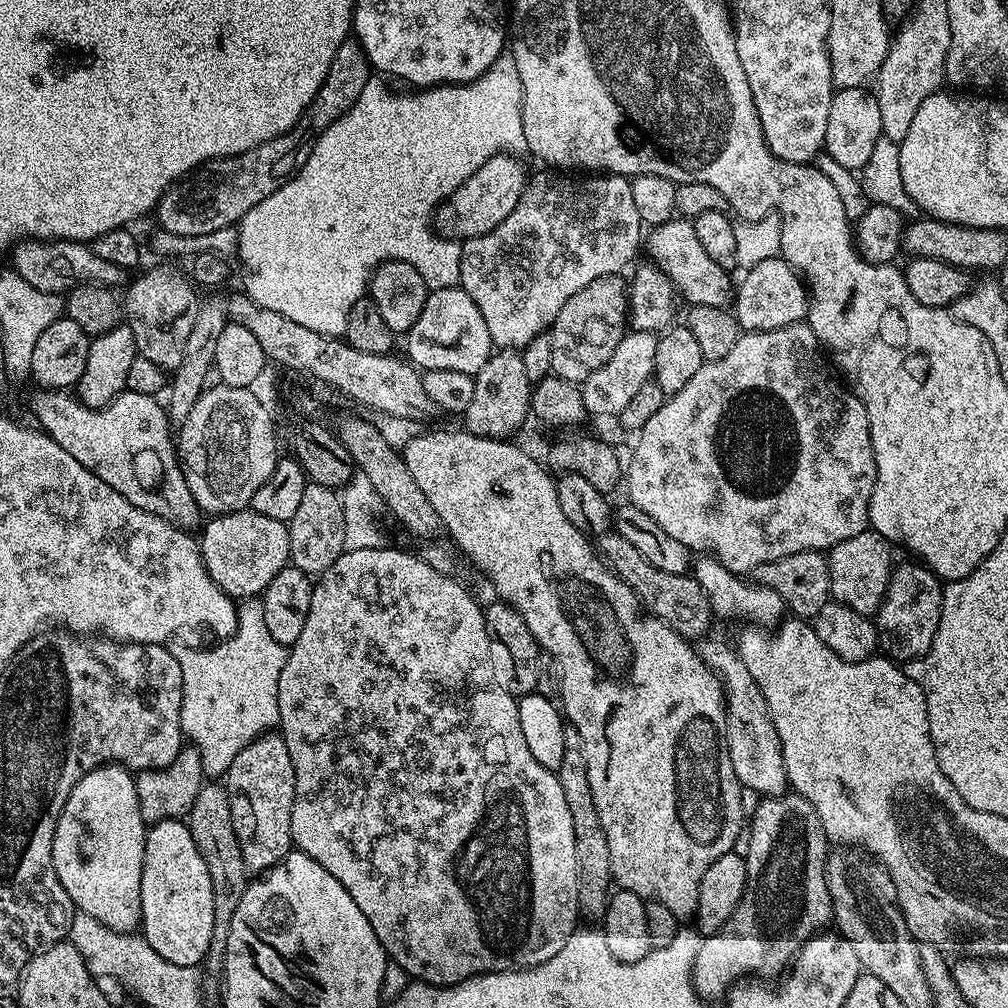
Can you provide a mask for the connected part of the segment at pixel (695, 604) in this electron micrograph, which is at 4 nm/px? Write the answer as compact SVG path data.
M615 530L599 533L595 537L594 544L604 563L615 572L619 580L630 586L630 590L634 590L640 603L651 615L665 620L679 636L685 638L693 638L692 636L700 638L707 633L704 631L707 630L708 622L713 615L712 605L708 603L708 596L702 590L702 586L698 586L695 575L679 576L658 570L657 566L652 566L626 538Z

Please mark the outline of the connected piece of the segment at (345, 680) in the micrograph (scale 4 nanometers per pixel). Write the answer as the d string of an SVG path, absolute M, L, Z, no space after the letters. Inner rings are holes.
M354 548L343 552L339 558L329 566L326 571L315 577L310 594L310 614L306 614L306 626L302 626L302 634L288 648L286 666L282 666L282 674L278 678L278 714L280 722L278 731L284 737L286 750L294 762L294 782L296 783L296 797L290 814L290 834L293 845L299 851L314 858L322 870L334 874L338 882L354 898L358 910L366 914L366 922L374 930L378 942L384 948L384 953L391 963L402 966L402 970L416 982L425 984L457 984L468 980L472 976L484 976L488 972L519 972L526 968L536 968L545 964L562 946L566 946L566 938L575 932L580 916L580 903L578 902L578 870L576 869L576 855L574 854L574 822L570 822L570 809L566 807L566 798L562 794L562 782L556 777L553 769L542 766L534 754L530 754L530 746L526 746L526 738L522 734L522 722L518 722L518 700L498 682L494 682L494 670L490 666L490 638L486 634L484 621L484 608L479 604L462 585L459 579L438 574L434 566L430 566L419 555L403 552L400 548Z

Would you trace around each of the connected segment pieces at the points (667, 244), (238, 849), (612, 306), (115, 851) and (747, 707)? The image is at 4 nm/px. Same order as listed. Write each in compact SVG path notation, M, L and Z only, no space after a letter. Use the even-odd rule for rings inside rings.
M673 218L664 224L657 224L646 236L646 252L657 268L672 279L675 291L688 299L689 305L701 304L727 309L734 300L734 280L731 280L729 269L718 266L705 248L698 243L698 234L694 234L692 220L688 218Z
M206 782L194 798L194 806L188 812L186 823L206 862L210 874L210 890L214 890L214 934L212 935L211 955L223 957L226 950L226 934L230 930L230 918L238 910L238 902L250 883L250 873L246 862L242 862L242 846L238 844L238 834L234 832L234 818L230 818L230 798L228 789L220 782Z
M619 275L603 276L578 290L550 325L550 362L552 372L577 386L583 384L598 366L605 364L618 346L626 324L626 284Z
M104 762L87 769L72 785L52 839L52 865L58 882L79 911L98 918L110 930L132 934L140 928L140 891L146 825L140 807L133 773L123 764Z
M701 639L696 649L704 664L721 682L725 698L722 736L730 764L734 766L736 779L747 791L749 788L752 792L760 792L761 797L781 795L788 784L788 775L784 769L785 760L782 758L777 731L774 730L772 719L768 716L762 692L739 653L730 644L708 639Z

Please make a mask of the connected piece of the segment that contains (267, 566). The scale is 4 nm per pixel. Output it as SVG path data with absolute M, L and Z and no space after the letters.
M251 510L221 512L198 532L198 547L208 577L233 598L256 598L290 560L290 538L285 521Z

